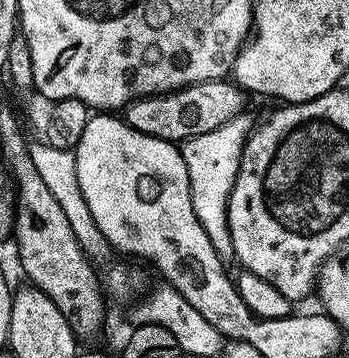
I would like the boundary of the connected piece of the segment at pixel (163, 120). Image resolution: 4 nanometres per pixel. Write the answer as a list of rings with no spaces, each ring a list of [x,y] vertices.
[[[213,79],[182,87],[178,91],[168,91],[165,95],[146,95],[142,99],[134,99],[124,109],[124,120],[140,133],[178,145],[192,137],[200,137],[200,133],[212,133],[212,129],[220,129],[220,125],[243,114],[247,110],[246,99],[247,92],[237,83]]]

